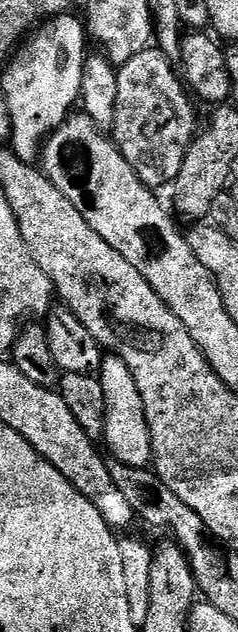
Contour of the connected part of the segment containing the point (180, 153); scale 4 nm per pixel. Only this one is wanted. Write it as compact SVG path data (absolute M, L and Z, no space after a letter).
M154 46L121 65L117 69L117 82L112 139L146 188L169 187L196 136L193 99L173 63Z

